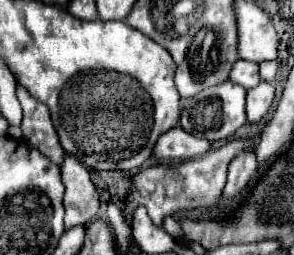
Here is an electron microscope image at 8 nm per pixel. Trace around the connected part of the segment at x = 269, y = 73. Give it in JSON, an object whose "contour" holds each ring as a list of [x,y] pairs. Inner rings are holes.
{"contour":[[[275,60],[261,62],[261,80],[273,82],[275,80],[275,74],[277,74],[277,62]]]}

